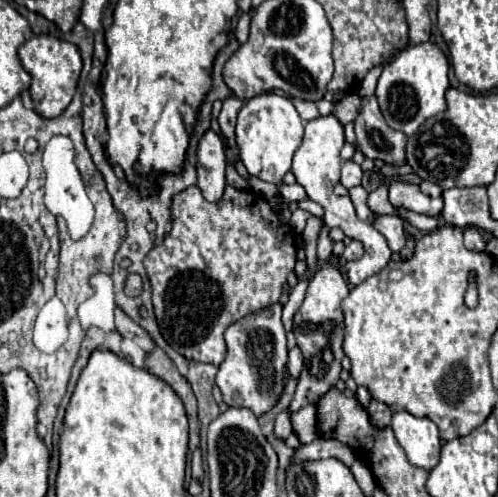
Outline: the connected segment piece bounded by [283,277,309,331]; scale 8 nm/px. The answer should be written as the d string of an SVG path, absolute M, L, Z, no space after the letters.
M309 277L299 279L299 283L293 287L293 291L291 291L291 295L289 295L289 301L287 301L285 307L283 307L283 325L285 325L287 331L291 329L291 321L293 321L295 311L301 307L301 303L303 303L303 299L305 299L307 287L309 287Z

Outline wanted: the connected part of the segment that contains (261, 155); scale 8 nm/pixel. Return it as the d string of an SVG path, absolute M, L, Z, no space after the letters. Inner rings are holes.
M267 93L255 99L249 99L237 117L237 145L241 151L241 161L247 171L263 181L271 181L275 185L283 183L285 173L291 169L291 161L295 151L303 141L303 121L291 103L291 99L275 93Z

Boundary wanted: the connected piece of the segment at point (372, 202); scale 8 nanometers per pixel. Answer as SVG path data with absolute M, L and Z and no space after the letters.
M377 171L379 173L379 177L381 177L381 185L375 189L375 191L371 191L369 193L369 197L367 197L367 207L373 211L373 213L387 213L387 215L393 215L395 213L395 209L393 209L393 205L389 203L389 199L387 199L387 177L381 173L381 171Z

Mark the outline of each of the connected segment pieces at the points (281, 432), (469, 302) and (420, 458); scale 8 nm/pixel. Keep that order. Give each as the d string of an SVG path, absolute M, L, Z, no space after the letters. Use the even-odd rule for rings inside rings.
M283 411L283 413L279 413L277 419L275 419L275 435L277 435L279 439L287 439L291 433L293 433L293 431L291 431L291 419L287 419L287 411Z
M469 277L469 287L465 293L464 302L469 308L475 308L478 304L478 291L475 277Z
M399 411L393 413L391 429L413 465L427 471L437 465L441 439L433 421L429 421L427 417L415 417L407 411Z

